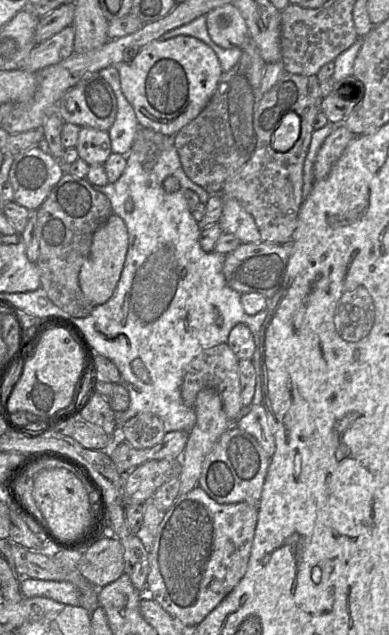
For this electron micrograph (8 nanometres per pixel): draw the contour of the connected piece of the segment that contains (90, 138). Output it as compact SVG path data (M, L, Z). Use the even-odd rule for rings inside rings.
M81 127L76 150L79 157L90 166L103 165L112 153L111 140L108 131L97 130L92 127Z

